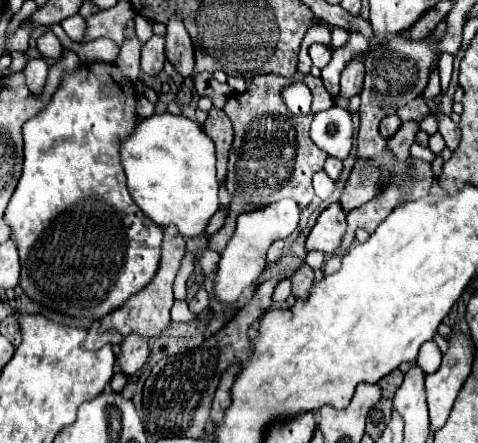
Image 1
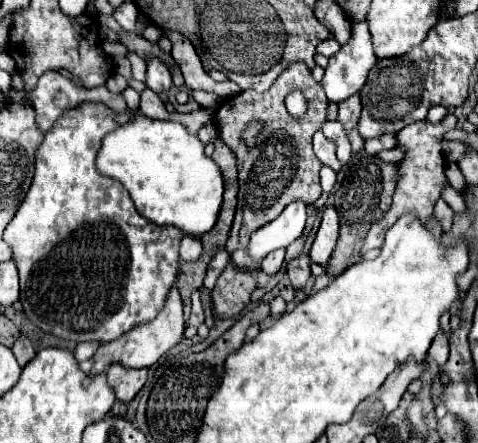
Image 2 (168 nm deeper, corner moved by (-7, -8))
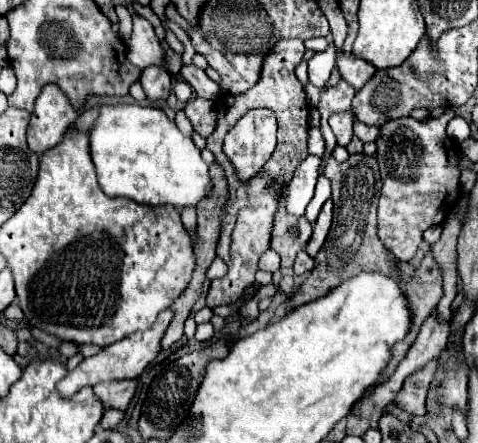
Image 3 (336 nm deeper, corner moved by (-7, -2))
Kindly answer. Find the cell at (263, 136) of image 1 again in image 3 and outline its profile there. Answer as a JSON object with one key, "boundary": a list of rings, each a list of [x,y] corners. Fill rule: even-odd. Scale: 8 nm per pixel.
{"boundary":[[[281,40],[271,54],[263,62],[263,72],[261,80],[249,88],[243,94],[221,94],[215,100],[215,112],[217,112],[217,128],[215,132],[207,138],[207,148],[215,154],[217,164],[225,170],[227,182],[229,182],[229,202],[227,210],[223,214],[223,224],[221,224],[221,236],[217,242],[217,256],[227,264],[229,272],[223,278],[211,280],[209,294],[207,294],[207,306],[215,308],[221,304],[231,304],[243,296],[243,290],[249,288],[255,282],[255,272],[257,272],[257,262],[261,254],[269,248],[271,244],[271,230],[273,230],[273,218],[277,214],[279,198],[283,196],[283,190],[291,182],[299,162],[309,156],[307,152],[307,118],[309,118],[309,104],[305,98],[303,84],[295,76],[295,68],[301,64],[305,54],[305,46],[301,40]],[[251,108],[271,108],[277,114],[277,148],[267,160],[267,164],[261,168],[261,172],[255,178],[249,178],[243,182],[237,174],[235,168],[231,166],[229,158],[223,154],[223,138],[225,134],[235,126],[235,122]]]}

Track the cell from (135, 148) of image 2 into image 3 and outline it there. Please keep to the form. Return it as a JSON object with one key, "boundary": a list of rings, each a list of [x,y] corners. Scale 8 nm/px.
{"boundary":[[[139,104],[103,106],[95,126],[89,130],[89,142],[91,158],[97,168],[97,180],[107,196],[125,196],[147,206],[171,204],[179,212],[183,208],[197,208],[199,202],[211,198],[213,180],[209,174],[209,164],[201,158],[201,150],[189,136],[181,134],[177,124],[159,108]]]}

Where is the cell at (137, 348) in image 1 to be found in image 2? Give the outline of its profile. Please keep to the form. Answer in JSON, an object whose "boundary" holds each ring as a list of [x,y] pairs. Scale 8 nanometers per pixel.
{"boundary":[[[115,364],[107,370],[107,382],[115,390],[115,398],[119,402],[129,402],[143,388],[147,380],[147,370],[123,370],[121,364]]]}

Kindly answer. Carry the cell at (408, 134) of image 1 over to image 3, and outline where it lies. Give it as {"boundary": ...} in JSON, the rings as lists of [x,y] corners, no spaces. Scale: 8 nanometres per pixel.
{"boundary":[[[353,154],[343,164],[337,164],[333,158],[329,158],[325,166],[325,176],[331,178],[333,190],[333,226],[327,234],[323,248],[315,258],[317,266],[295,292],[295,296],[291,296],[291,306],[301,306],[315,298],[321,298],[337,284],[365,270],[379,270],[389,276],[399,276],[397,266],[387,258],[387,252],[377,236],[377,198],[381,194],[383,184],[383,180],[379,178],[377,158],[367,154]]]}

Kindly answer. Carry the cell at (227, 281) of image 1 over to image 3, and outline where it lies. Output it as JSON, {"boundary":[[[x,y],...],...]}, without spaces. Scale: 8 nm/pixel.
{"boundary":[[[307,156],[299,164],[299,168],[295,172],[295,178],[287,186],[291,190],[285,190],[285,210],[287,210],[289,216],[293,214],[295,218],[299,218],[299,216],[305,214],[305,208],[311,202],[313,192],[315,192],[319,164],[321,164],[321,160],[315,158],[315,156]]]}

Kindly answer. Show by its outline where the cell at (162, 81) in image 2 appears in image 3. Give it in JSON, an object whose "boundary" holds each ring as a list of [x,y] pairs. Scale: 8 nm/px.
{"boundary":[[[149,66],[141,74],[141,84],[145,90],[145,96],[155,102],[159,98],[167,98],[171,92],[171,76],[161,66]]]}

